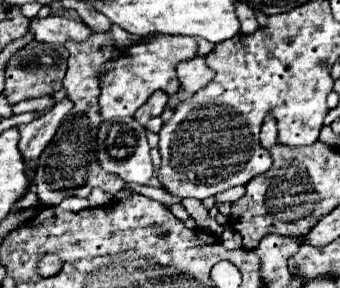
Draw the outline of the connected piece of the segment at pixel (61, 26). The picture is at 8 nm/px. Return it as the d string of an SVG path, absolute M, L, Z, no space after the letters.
M48 16L48 18L32 18L30 28L36 34L38 42L46 44L66 44L66 42L82 42L90 38L92 30L68 16Z

